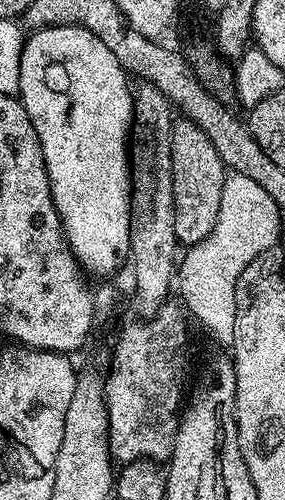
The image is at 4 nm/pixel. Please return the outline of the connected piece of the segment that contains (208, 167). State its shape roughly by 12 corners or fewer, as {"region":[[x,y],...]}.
{"region":[[195,123],[172,126],[174,234],[218,222],[226,165]]}

